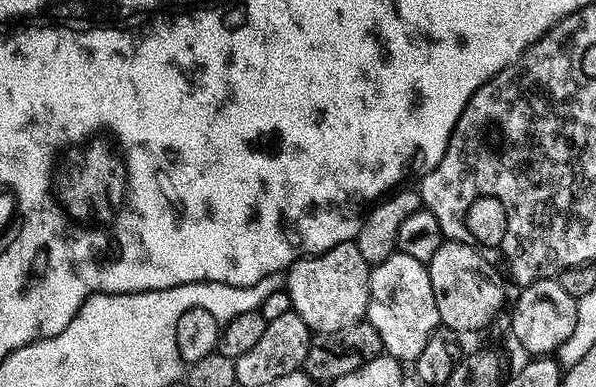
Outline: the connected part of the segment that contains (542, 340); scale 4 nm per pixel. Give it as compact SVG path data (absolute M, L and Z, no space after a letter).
M556 278L533 280L519 292L522 293L515 298L514 309L510 312L510 332L515 342L534 358L546 358L557 353L576 327L578 301L561 288Z

